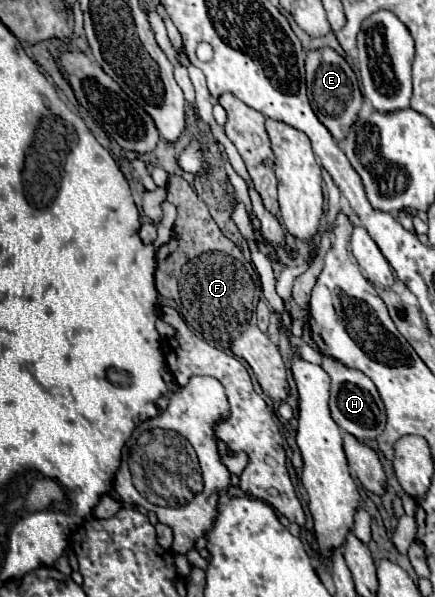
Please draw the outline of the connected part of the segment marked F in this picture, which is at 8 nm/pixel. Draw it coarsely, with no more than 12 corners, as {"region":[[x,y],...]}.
{"region":[[180,176],[156,288],[272,400],[286,366],[258,330],[259,280]]}

